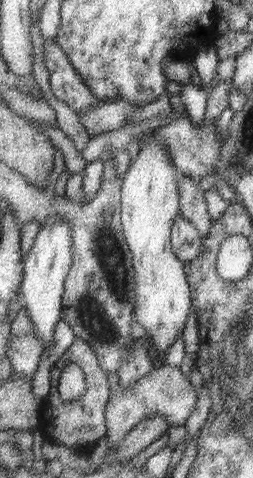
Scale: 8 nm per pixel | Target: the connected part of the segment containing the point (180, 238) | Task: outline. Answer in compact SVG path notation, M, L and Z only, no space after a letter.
M181 215L172 230L172 247L182 261L191 262L203 251L204 236L190 220Z

